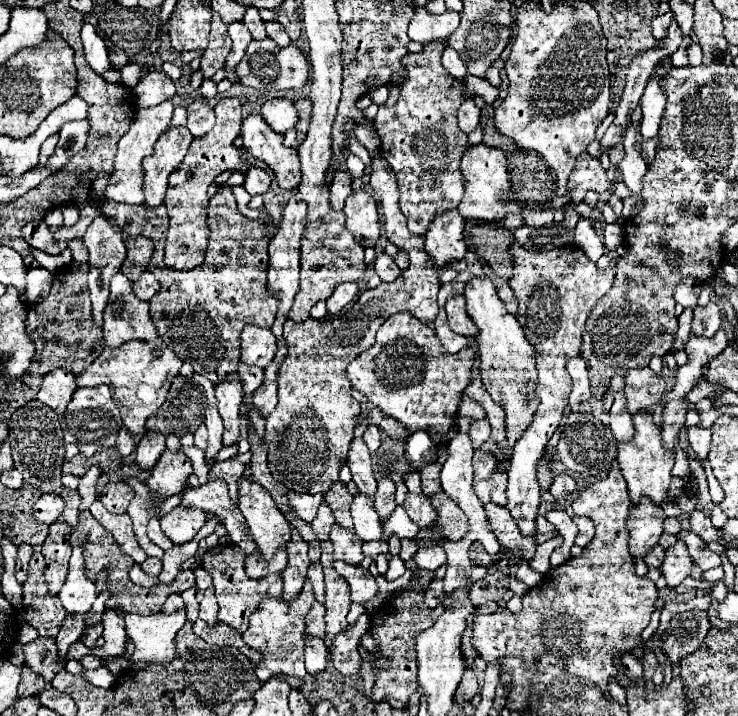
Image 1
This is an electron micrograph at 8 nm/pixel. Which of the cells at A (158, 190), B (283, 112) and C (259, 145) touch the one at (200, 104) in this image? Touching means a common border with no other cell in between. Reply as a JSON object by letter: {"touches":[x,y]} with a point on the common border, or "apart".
{"A":{"touches":[189,131]},"B":"apart","C":"apart"}

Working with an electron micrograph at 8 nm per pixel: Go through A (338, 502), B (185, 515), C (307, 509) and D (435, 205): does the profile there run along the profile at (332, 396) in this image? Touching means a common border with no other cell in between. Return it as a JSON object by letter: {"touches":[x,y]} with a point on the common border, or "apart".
{"A":{"touches":[330,487]},"B":"apart","C":{"touches":[306,493]},"D":{"touches":[398,197]}}

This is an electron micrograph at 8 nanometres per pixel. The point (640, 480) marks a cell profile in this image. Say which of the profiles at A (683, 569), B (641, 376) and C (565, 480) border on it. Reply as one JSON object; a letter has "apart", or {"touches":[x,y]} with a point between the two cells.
{"A":"apart","B":{"touches":[641,410]},"C":"apart"}

